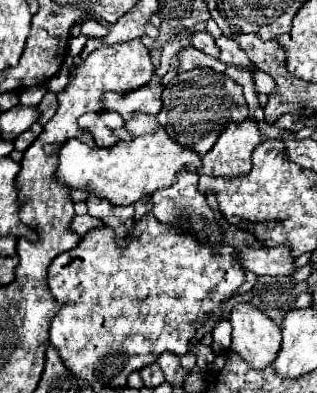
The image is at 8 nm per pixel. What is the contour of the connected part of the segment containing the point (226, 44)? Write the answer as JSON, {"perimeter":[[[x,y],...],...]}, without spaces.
{"perimeter":[[[218,37],[216,39],[216,45],[220,47],[220,59],[226,63],[226,65],[236,65],[236,67],[250,67],[250,73],[256,73],[258,69],[254,67],[254,63],[250,63],[244,55],[244,51],[236,45],[234,39],[230,37]]]}

